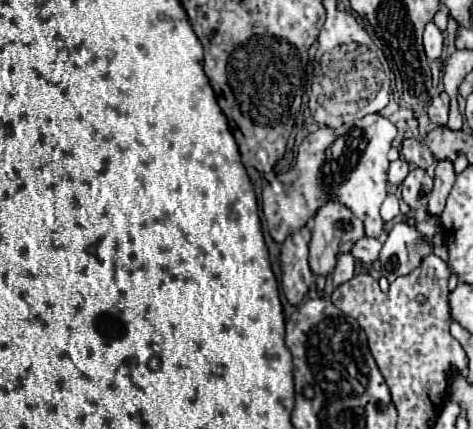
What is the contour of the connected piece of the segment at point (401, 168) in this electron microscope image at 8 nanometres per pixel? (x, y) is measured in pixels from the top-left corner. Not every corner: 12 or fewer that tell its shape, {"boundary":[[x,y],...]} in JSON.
{"boundary":[[404,158],[390,162],[388,182],[398,186],[410,168]]}

